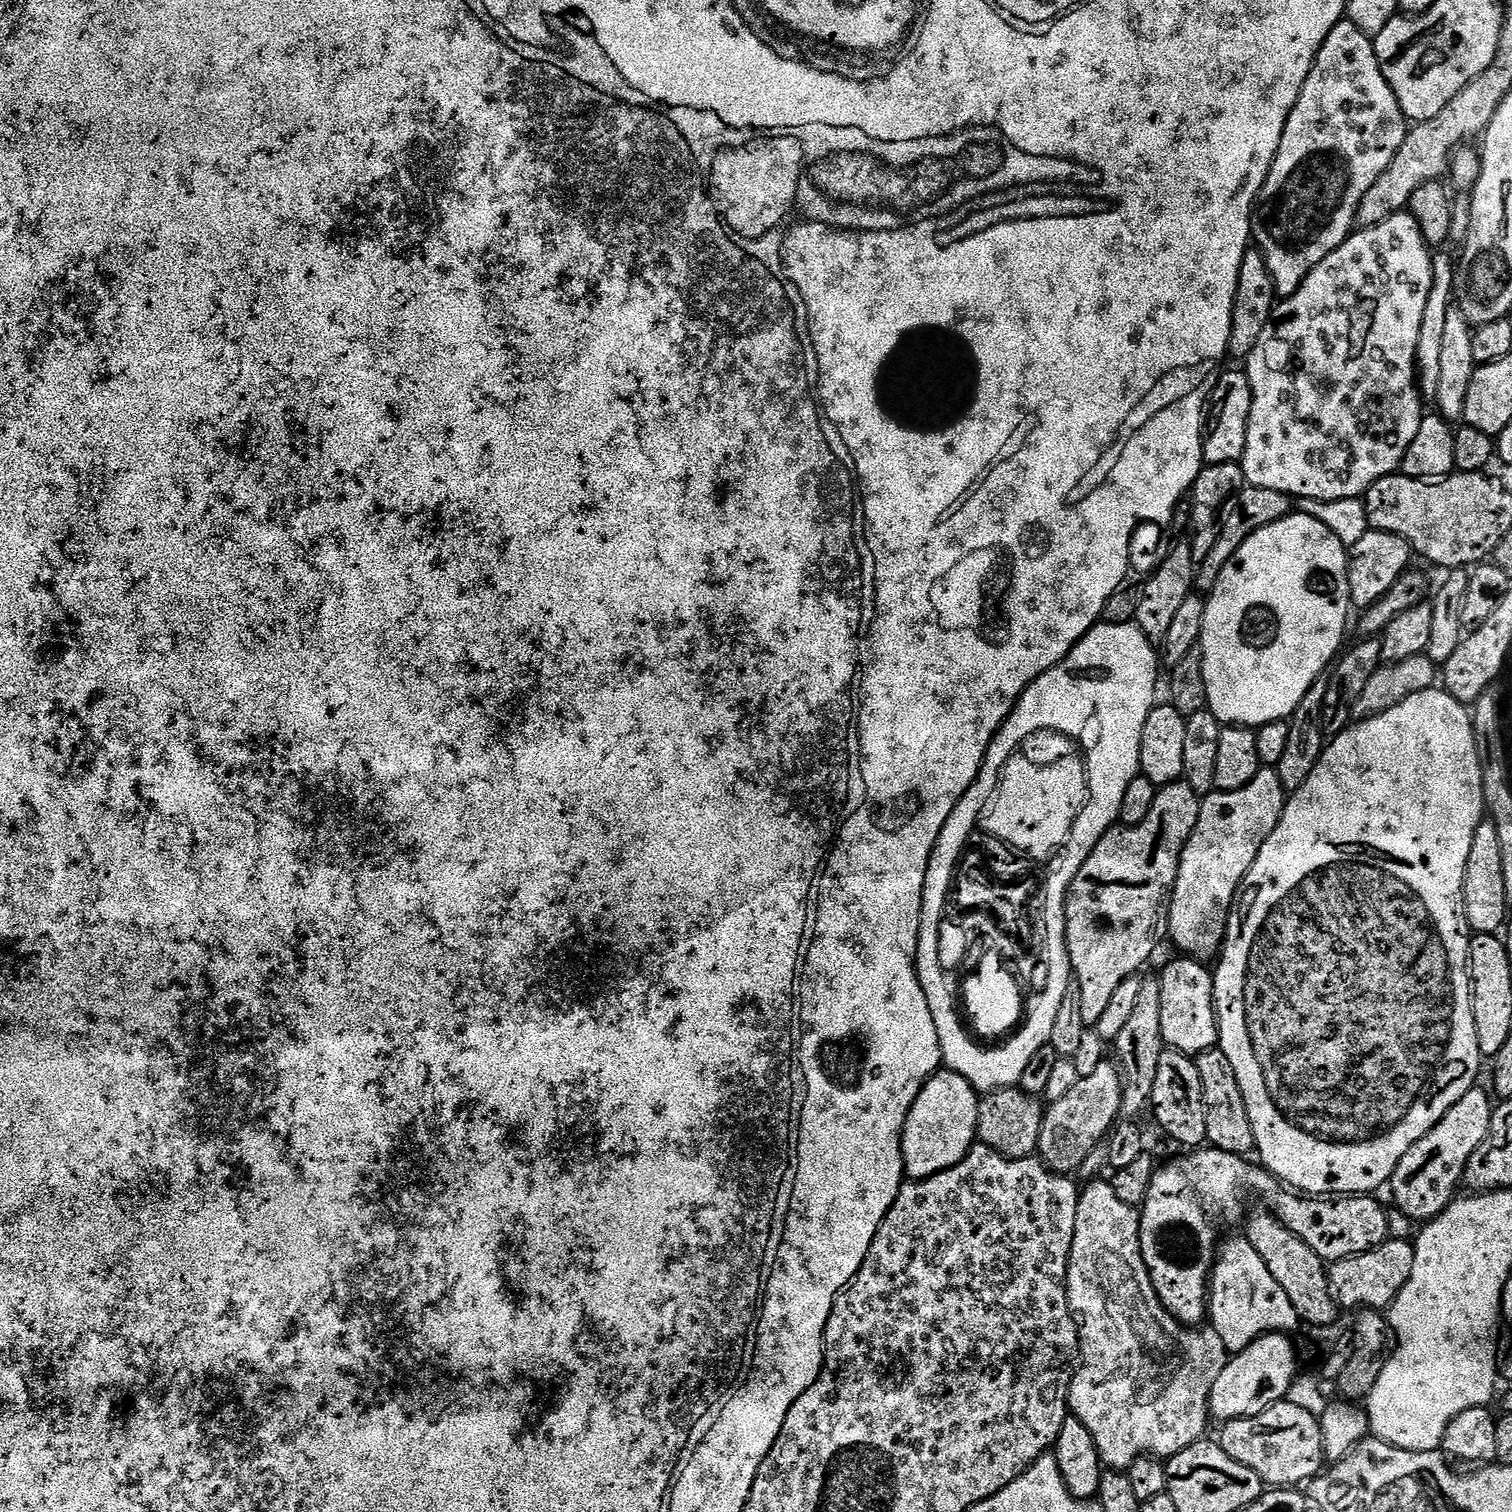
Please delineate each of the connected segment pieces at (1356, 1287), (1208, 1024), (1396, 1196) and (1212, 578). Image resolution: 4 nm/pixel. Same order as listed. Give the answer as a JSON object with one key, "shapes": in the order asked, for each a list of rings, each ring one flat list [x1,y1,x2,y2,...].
{"shapes":[[[1387,1239,1368,1252,1345,1260,1333,1260,1327,1269,1330,1294,1341,1309,1384,1310,1391,1305,1410,1278,1410,1270,1414,1270,1414,1247,1407,1240]],[[1176,958,1158,976,1162,990,1162,1038,1171,1051,1185,1052,1197,1057,1201,1052,1217,1047,1220,1043,1220,1027,1216,1021,1214,982,1212,972,1201,961]],[[1472,1088,1421,1140,1402,1154,1402,1162,1398,1162,1390,1181,1391,1203,1412,1221,1430,1221,1457,1199,1456,1187,1461,1187,1470,1154,1482,1146,1482,1138,1490,1130,1494,1100,1482,1088]],[[1262,486,1241,488,1236,495,1231,496,1222,506,1220,522,1214,538,1214,547,1210,549,1210,554,1206,554,1204,560,1199,561,1195,587,1204,594,1211,592,1212,587,1218,582,1218,574,1222,574,1226,562,1235,554,1238,546,1242,546,1242,542,1246,542,1246,538,1250,534,1262,530,1262,526,1270,526,1282,518,1293,515,1293,512,1293,497,1282,494,1278,490,1266,490]]]}

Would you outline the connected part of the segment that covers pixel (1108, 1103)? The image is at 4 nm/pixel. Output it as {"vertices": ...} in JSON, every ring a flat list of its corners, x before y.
{"vertices":[[1105,1062,1079,1082,1058,1102,1048,1104,1042,1122,1042,1134,1038,1149,1039,1159,1047,1168,1061,1174,1076,1174,1089,1154,1105,1143,1114,1125,1121,1119,1122,1082,1120,1070,1115,1063]]}

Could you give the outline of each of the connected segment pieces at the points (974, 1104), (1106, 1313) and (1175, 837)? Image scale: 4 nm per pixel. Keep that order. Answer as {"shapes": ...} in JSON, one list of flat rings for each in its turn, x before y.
{"shapes":[[[941,1070,924,1084,924,1089,918,1094,914,1106,904,1123,904,1137,900,1139,900,1149,904,1155,904,1171,909,1181,924,1180,928,1176,938,1174,966,1158,966,1154,977,1143,976,1127,978,1126,978,1110,980,1109,981,1097,976,1087,962,1074]],[[1104,1178,1087,1181,1080,1194,1078,1214,1074,1222,1074,1242,1070,1246,1070,1258,1068,1259,1068,1305,1080,1335,1080,1360,1082,1361,1072,1377,1072,1385,1068,1391,1068,1407,1071,1415,1077,1416,1082,1422,1082,1426,1086,1426,1086,1430,1090,1430,1090,1435,1094,1438,1094,1446,1098,1446,1101,1465,1108,1470,1126,1470,1139,1456,1171,1458,1182,1450,1186,1450,1191,1444,1200,1443,1202,1437,1207,1433,1204,1431,1208,1428,1208,1420,1210,1421,1208,1410,1210,1390,1214,1386,1214,1382,1218,1382,1218,1374,1222,1374,1222,1370,1228,1364,1230,1353,1211,1326,1182,1324,1164,1309,1152,1285,1146,1262,1142,1258,1139,1211,1126,1206,1126,1202,1121,1202,1118,1194,1114,1194,1114,1186]],[[1183,782,1163,785,1150,806,1150,814,1142,822,1127,826,1114,826,1101,838,1098,846,1086,858,1082,870,1068,887,1064,903,1066,918,1066,946,1072,963,1074,983,1082,994,1082,1022,1094,1026,1106,1010,1114,990,1126,982,1126,978,1137,975,1140,967,1156,952,1168,935,1168,908,1172,904,1172,887,1178,878,1180,855,1194,830,1198,826,1201,797]]]}

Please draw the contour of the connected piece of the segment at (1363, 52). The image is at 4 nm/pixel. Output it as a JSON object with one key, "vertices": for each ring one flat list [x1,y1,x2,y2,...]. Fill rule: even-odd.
{"vertices":[[1350,19,1339,20,1334,26,1334,30,1330,30,1326,42,1322,42,1316,55,1316,65,1310,70,1310,74,1302,86,1302,94,1298,98,1294,110,1290,110,1290,114,1286,118,1278,154,1274,158,1270,174,1254,205,1252,240,1255,247,1259,248,1266,258,1266,266,1270,270,1270,278,1274,280,1277,297,1283,298,1294,294,1298,290,1298,286,1302,286,1306,274,1310,274,1310,270,1314,270,1314,266,1318,266,1318,262,1322,262,1322,258,1326,258,1326,254,1334,254,1334,250,1338,250,1338,246,1342,246,1342,242,1346,242,1352,235,1357,227,1356,215,1360,209,1362,198,1366,198,1366,190,1370,190,1370,186,1374,186,1374,182,1378,182,1378,178,1382,178,1382,174,1386,174,1386,166,1390,166,1390,162,1394,162,1394,154,1398,154,1398,146,1402,146,1402,142,1408,137,1409,127,1409,121,1405,120,1402,110,1398,106,1398,98,1394,98,1394,90,1382,74,1380,63,1376,57,1376,45,1373,37,1360,30]]}

